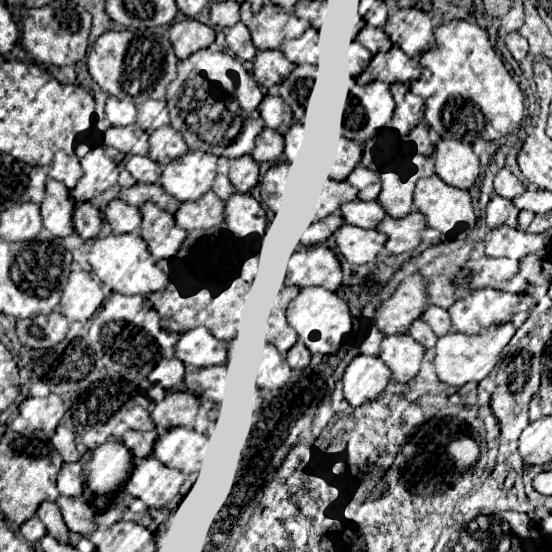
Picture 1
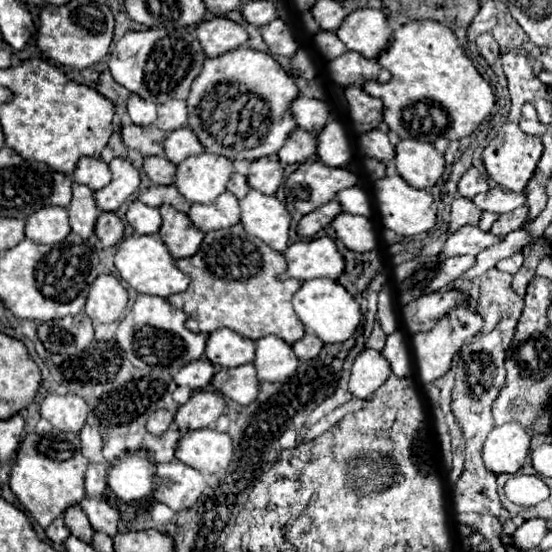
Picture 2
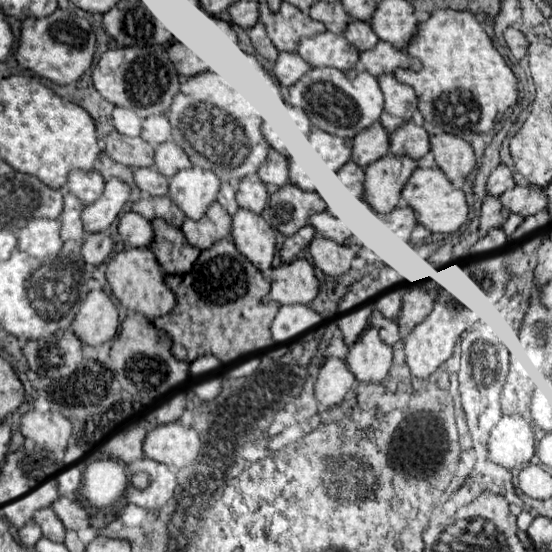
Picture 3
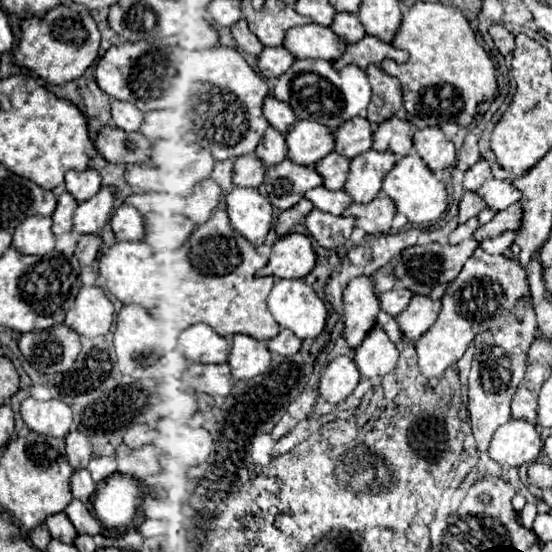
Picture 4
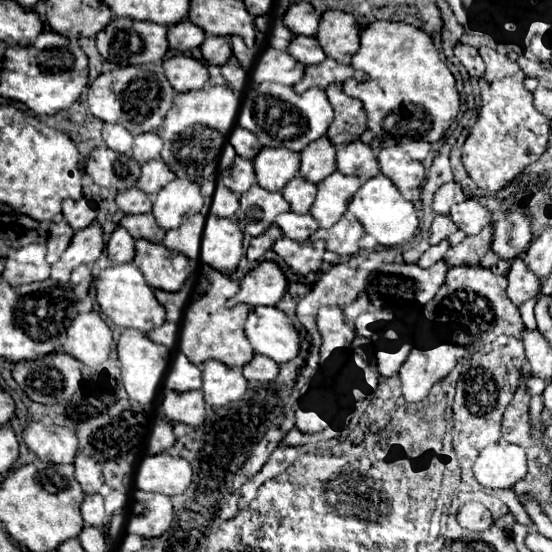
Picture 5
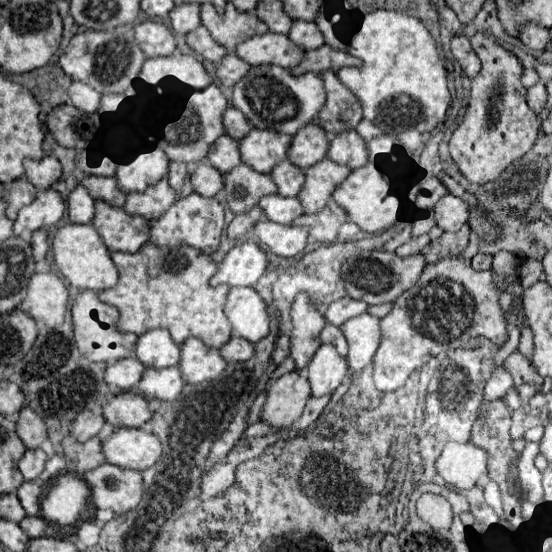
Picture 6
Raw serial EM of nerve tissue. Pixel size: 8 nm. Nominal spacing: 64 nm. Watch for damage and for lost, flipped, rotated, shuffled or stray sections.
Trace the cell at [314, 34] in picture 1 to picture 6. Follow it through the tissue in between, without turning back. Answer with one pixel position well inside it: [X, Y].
[272, 48]

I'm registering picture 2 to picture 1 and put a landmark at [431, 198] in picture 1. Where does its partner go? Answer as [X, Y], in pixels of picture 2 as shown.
[391, 199]

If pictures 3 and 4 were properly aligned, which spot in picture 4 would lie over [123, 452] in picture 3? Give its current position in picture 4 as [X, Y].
[141, 465]

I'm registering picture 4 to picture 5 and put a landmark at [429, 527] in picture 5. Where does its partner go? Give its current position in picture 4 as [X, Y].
[438, 507]

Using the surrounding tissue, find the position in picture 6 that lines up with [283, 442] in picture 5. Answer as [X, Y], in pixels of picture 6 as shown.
[258, 424]

